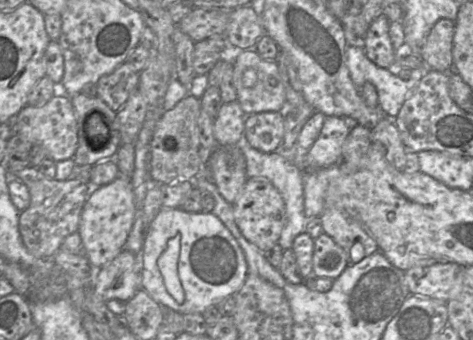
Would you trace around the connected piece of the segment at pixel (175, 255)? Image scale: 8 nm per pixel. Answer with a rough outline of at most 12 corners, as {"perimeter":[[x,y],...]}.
{"perimeter":[[181,235],[169,239],[158,258],[168,293],[185,299],[178,277]]}

